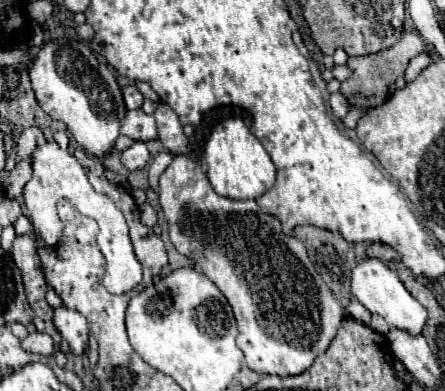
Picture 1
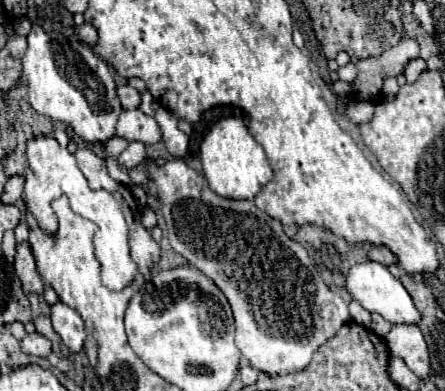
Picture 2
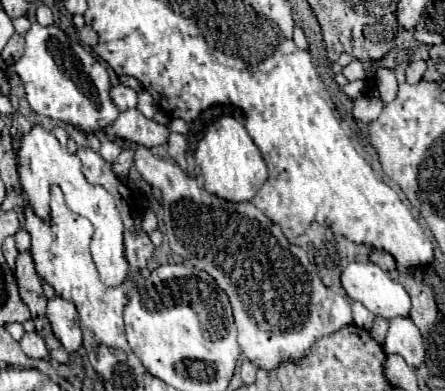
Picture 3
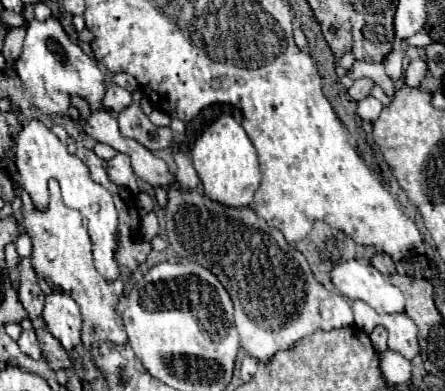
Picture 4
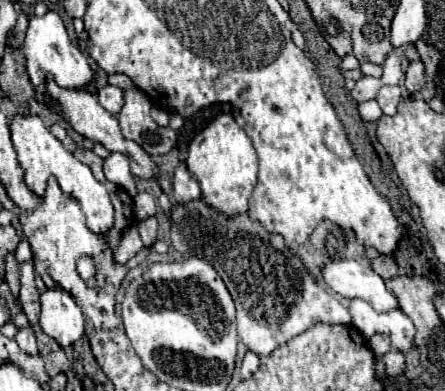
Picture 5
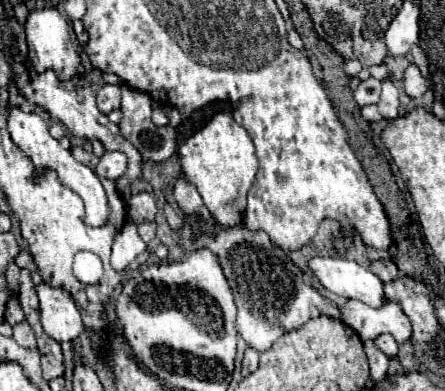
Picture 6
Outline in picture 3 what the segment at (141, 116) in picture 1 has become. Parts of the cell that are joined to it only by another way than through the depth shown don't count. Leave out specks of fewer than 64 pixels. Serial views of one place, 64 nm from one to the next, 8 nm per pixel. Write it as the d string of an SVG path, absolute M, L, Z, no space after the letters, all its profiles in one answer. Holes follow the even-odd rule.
M136 108L120 112L118 120L114 122L114 132L118 136L126 136L128 140L136 144L144 144L146 148L154 148L158 144L166 144L170 130L168 126L156 124L154 120L146 118Z

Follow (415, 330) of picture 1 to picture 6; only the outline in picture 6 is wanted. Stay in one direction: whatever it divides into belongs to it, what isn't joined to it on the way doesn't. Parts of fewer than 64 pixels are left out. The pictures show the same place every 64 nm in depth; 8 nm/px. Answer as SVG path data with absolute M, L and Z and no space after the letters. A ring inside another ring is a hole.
M314 256L308 262L308 266L318 278L318 282L326 290L338 296L356 298L376 308L386 300L382 290L382 280L376 274L372 274L368 268L360 266L358 262L338 256L336 258Z

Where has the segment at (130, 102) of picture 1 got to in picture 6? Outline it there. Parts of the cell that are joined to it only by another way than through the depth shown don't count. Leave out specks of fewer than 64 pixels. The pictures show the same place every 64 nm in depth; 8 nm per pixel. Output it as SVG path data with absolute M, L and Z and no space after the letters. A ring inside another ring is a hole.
M112 84L102 86L98 90L96 104L102 114L110 114L112 110L118 110L120 108L120 86L112 86Z

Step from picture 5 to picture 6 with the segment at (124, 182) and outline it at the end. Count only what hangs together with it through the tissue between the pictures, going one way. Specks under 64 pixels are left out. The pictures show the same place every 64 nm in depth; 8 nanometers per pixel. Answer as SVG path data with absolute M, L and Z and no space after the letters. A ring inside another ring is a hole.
M104 152L104 156L96 166L96 174L100 178L118 180L126 172L126 162L128 158L124 156L124 152Z

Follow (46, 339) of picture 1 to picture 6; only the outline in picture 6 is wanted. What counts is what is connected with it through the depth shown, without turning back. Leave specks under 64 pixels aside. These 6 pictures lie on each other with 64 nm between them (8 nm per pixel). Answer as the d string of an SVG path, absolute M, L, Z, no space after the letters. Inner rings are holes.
M24 320L24 322L18 322L16 326L14 326L14 340L20 344L20 346L24 346L24 348L30 348L30 350L34 350L36 348L36 338L34 338L34 332L32 332L32 328L28 326L28 322Z

